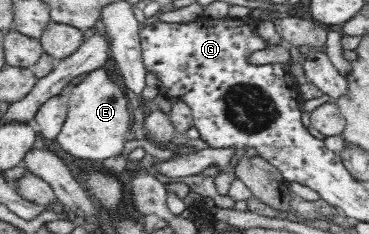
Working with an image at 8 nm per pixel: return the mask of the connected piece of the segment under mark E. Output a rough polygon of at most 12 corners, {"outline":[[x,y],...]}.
{"outline":[[103,68],[66,89],[61,149],[101,161],[123,151],[131,117]]}

